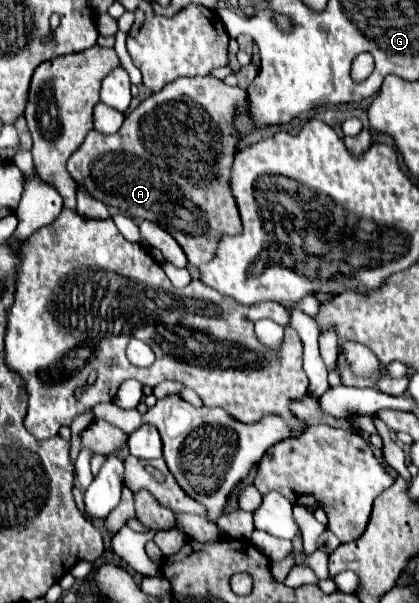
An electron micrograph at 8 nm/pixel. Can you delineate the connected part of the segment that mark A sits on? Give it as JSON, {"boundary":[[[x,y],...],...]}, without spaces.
{"boundary":[[[193,76],[193,78],[179,78],[171,84],[167,84],[163,90],[159,90],[157,94],[149,96],[147,100],[143,100],[131,114],[125,116],[125,122],[123,126],[119,128],[117,134],[101,134],[101,132],[95,132],[91,130],[85,138],[85,142],[81,144],[81,148],[69,158],[69,174],[71,178],[79,184],[79,186],[85,186],[87,192],[113,206],[115,210],[123,212],[125,216],[131,216],[131,218],[143,218],[143,220],[151,220],[155,224],[159,224],[163,230],[167,230],[177,242],[179,246],[183,248],[183,252],[187,254],[187,262],[191,266],[201,266],[205,264],[207,260],[213,258],[215,250],[217,250],[217,244],[219,244],[219,236],[223,234],[229,234],[233,236],[237,230],[241,230],[241,218],[239,218],[239,212],[237,212],[237,206],[235,206],[235,200],[231,196],[231,190],[229,190],[229,174],[231,174],[231,166],[233,166],[233,158],[235,158],[235,144],[237,144],[237,134],[233,130],[233,112],[237,108],[237,104],[241,104],[243,110],[247,110],[247,92],[241,90],[241,88],[231,88],[231,86],[225,86],[221,80],[217,78],[211,78],[211,76]]]}

